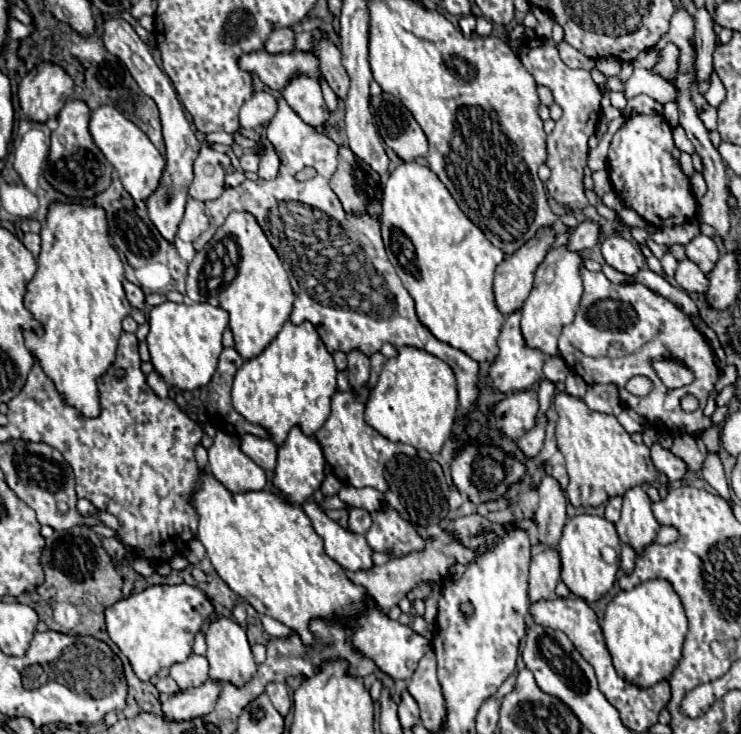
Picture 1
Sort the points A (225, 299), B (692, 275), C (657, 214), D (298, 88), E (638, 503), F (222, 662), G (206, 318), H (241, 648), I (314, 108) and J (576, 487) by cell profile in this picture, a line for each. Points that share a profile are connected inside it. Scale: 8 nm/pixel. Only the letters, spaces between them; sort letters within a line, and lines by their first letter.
A
B
C
D I
E
F H
G
J

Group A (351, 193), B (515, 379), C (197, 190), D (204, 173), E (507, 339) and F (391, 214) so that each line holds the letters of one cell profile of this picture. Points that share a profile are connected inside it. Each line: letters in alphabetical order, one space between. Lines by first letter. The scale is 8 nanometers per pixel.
A
B E
C D
F

